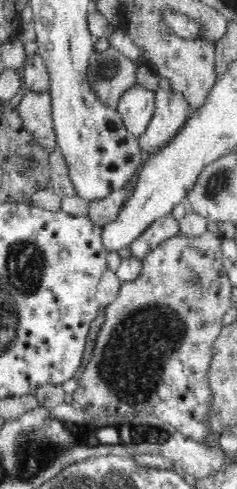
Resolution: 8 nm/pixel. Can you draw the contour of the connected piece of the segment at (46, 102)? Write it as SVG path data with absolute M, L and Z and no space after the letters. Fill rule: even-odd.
M49 92L23 93L17 111L22 125L34 136L37 143L49 152L56 149Z

